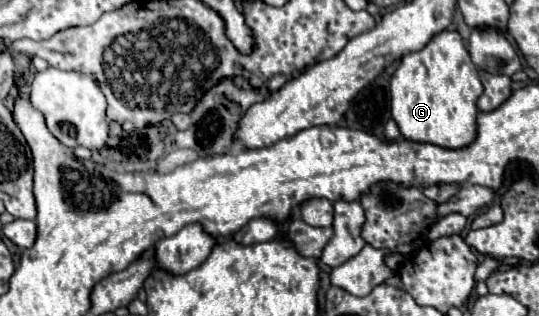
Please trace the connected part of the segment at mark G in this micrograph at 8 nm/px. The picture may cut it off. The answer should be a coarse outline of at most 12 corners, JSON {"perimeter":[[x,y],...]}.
{"perimeter":[[456,30],[400,58],[391,115],[414,142],[476,136],[478,70]]}

